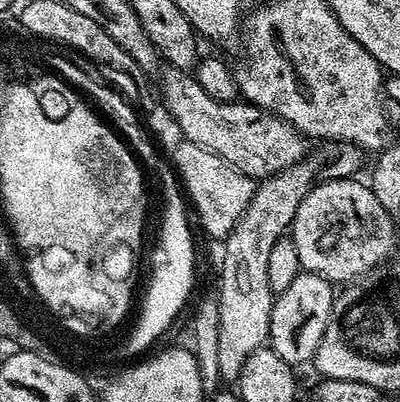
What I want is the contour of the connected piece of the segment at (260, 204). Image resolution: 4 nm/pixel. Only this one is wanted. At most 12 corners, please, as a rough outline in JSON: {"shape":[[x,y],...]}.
{"shape":[[328,142],[259,181],[223,241],[218,370],[269,343],[270,250],[321,182],[365,157]]}

